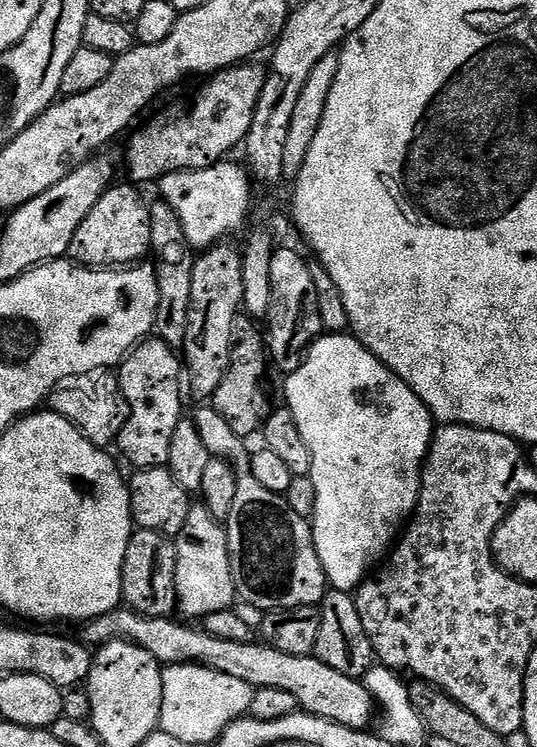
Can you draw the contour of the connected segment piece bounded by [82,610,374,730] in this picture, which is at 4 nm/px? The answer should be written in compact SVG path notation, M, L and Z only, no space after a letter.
M117 610L87 621L83 625L82 640L89 646L128 640L154 654L161 665L201 664L218 674L230 674L230 678L238 678L238 682L246 682L254 690L286 690L286 694L294 697L297 705L309 716L357 730L369 727L374 701L370 690L357 677L338 674L334 666L326 666L326 662L319 660L315 654L282 654L282 650L274 650L263 642L222 642L222 638L214 638L199 627L179 622L184 623L176 618L153 618L131 610Z

